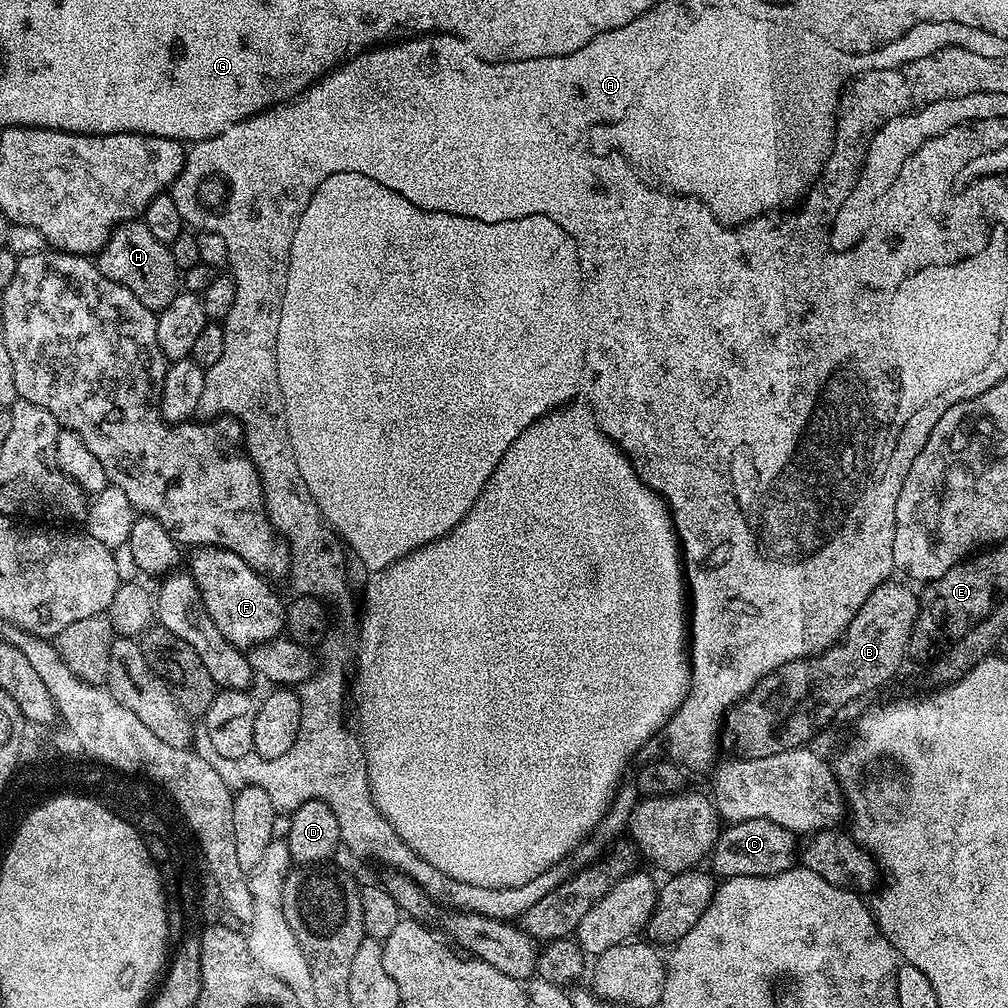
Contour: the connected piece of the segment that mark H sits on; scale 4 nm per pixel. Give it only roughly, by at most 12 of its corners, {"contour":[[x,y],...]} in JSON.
{"contour":[[143,219],[119,224],[95,261],[142,306],[170,306],[172,249]]}

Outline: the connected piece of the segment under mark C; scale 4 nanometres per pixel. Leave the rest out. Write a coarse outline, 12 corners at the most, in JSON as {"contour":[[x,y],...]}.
{"contour":[[774,822],[729,823],[710,851],[717,877],[793,867],[797,833]]}

